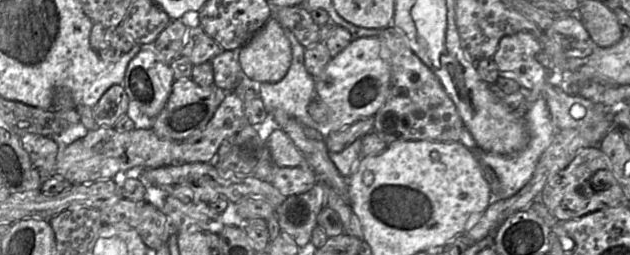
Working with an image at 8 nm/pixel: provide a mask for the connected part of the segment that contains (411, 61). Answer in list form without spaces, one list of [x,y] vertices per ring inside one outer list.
[[[394,26],[382,29],[378,38],[384,44],[384,58],[390,64],[391,78],[385,102],[374,116],[373,131],[388,145],[413,140],[459,141],[464,124],[437,76],[411,50]]]

